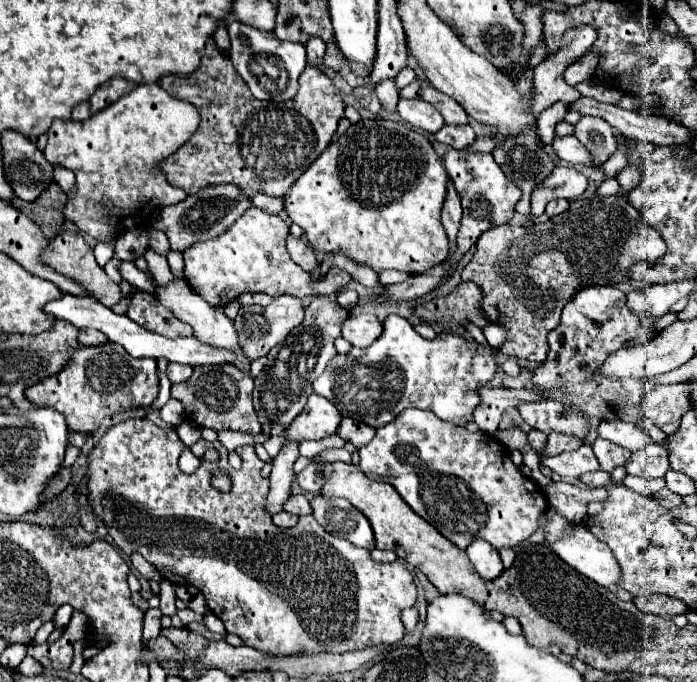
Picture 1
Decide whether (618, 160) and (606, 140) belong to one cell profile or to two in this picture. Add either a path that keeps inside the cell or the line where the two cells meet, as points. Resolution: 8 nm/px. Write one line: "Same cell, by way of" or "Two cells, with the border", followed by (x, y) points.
Two cells, with the border (600, 166), (603, 166), (603, 163), (605, 163), (605, 161), (607, 161), (607, 159), (609, 159), (609, 157), (616, 151), (618, 144)

